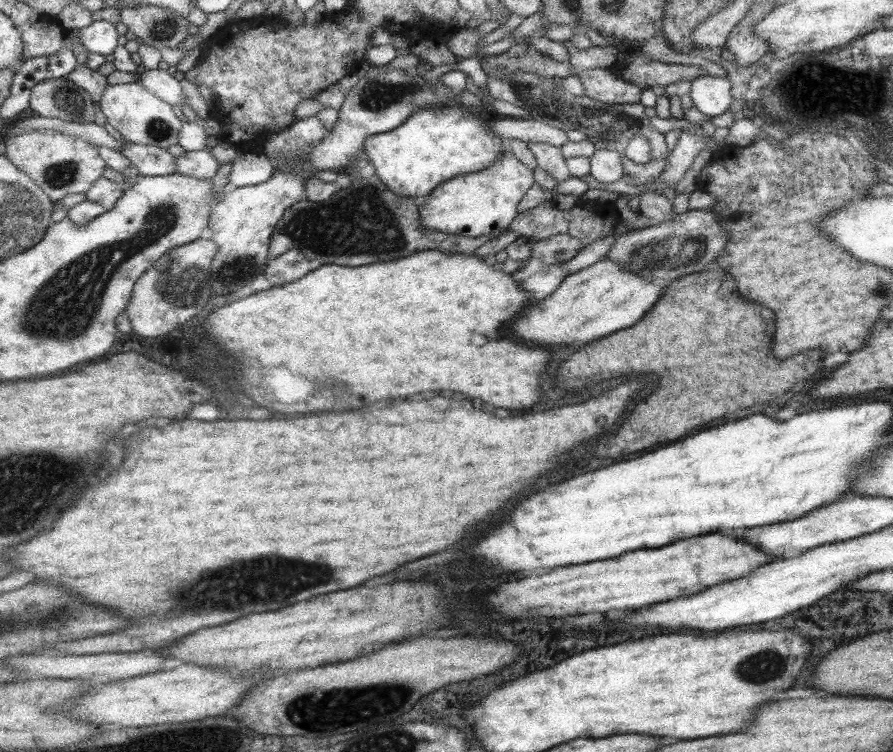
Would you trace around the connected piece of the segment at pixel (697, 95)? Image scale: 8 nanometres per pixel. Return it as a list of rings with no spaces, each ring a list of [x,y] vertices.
[[[695,77],[690,81],[689,98],[695,110],[703,116],[721,116],[726,111],[729,101],[729,81],[724,77]]]

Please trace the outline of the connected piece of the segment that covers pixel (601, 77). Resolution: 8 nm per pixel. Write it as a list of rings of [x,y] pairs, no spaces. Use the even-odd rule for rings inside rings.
[[[616,66],[613,70],[595,68],[577,73],[579,82],[583,88],[583,94],[591,98],[591,100],[595,99],[609,104],[627,105],[638,102],[646,88],[639,88],[636,84],[631,84],[623,78],[617,77],[616,70],[619,70],[619,67]]]

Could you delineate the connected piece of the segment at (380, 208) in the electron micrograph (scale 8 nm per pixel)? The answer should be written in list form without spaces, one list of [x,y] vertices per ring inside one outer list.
[[[375,175],[369,181],[355,178],[348,187],[340,188],[322,203],[311,203],[303,198],[294,208],[285,211],[273,235],[270,256],[277,258],[293,249],[310,260],[313,269],[327,264],[365,266],[405,258],[423,250],[469,255],[500,235],[469,238],[445,234],[422,227],[417,214],[416,199],[393,194]]]

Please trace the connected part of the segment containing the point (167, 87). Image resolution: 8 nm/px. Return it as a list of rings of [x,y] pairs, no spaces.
[[[141,69],[135,74],[139,75],[137,80],[139,84],[142,84],[155,96],[161,97],[165,102],[172,106],[185,104],[183,103],[183,88],[181,88],[180,80],[177,80],[173,70]]]

